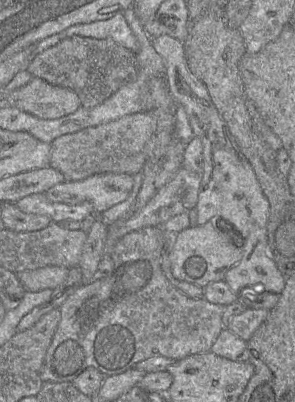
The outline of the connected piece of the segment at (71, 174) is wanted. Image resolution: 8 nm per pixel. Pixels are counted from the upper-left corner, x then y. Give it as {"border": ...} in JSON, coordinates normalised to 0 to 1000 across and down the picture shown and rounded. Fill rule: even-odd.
{"border":[[[488,276],[200,338],[169,356],[166,415],[210,430],[224,450],[271,450],[342,430],[458,438],[498,398],[498,358],[525,321],[525,294]]]}

